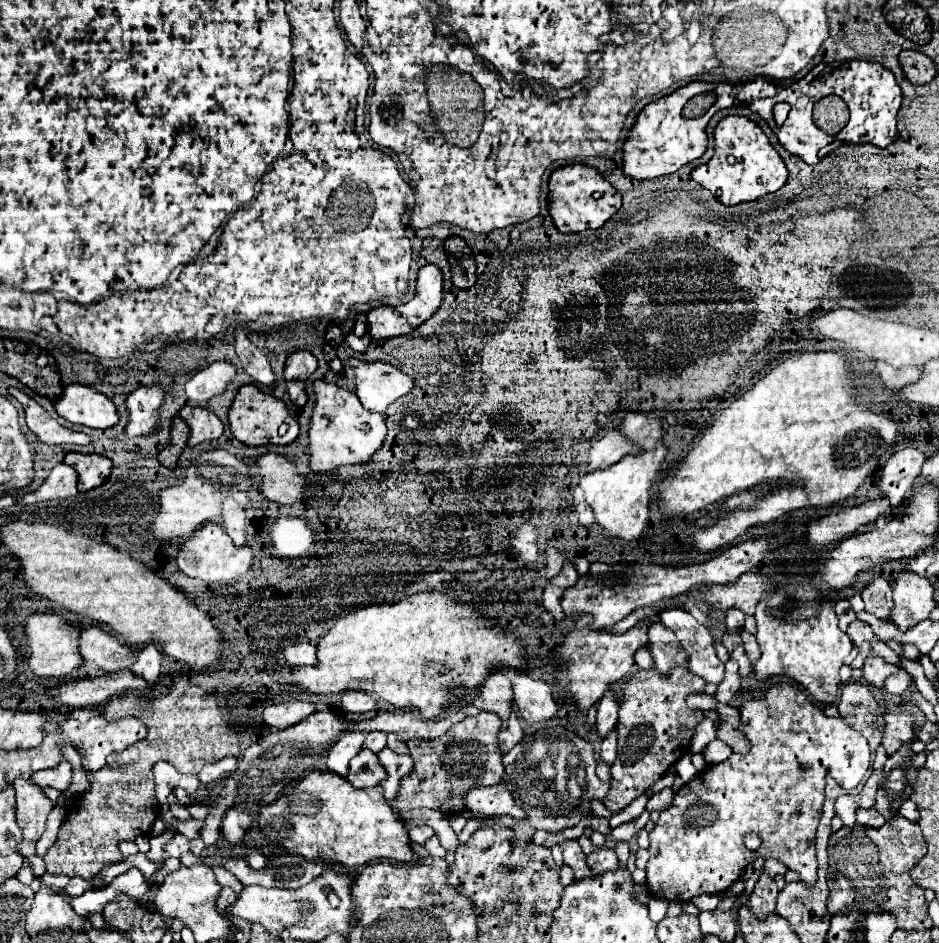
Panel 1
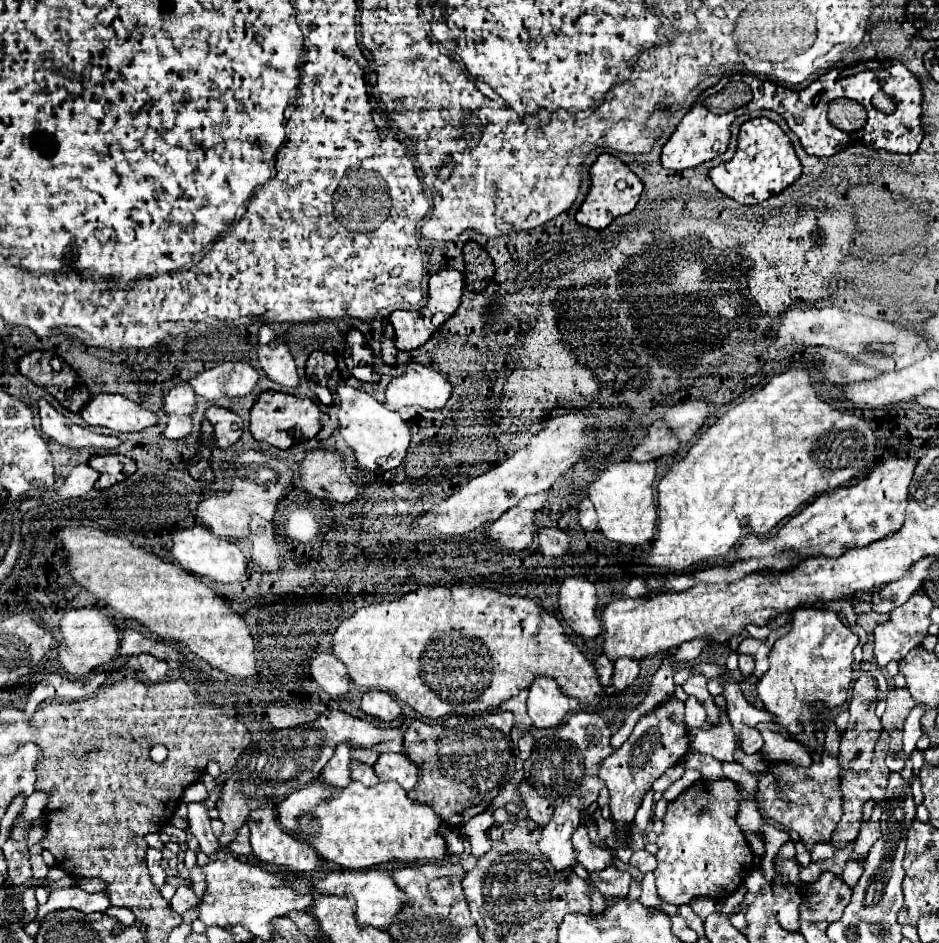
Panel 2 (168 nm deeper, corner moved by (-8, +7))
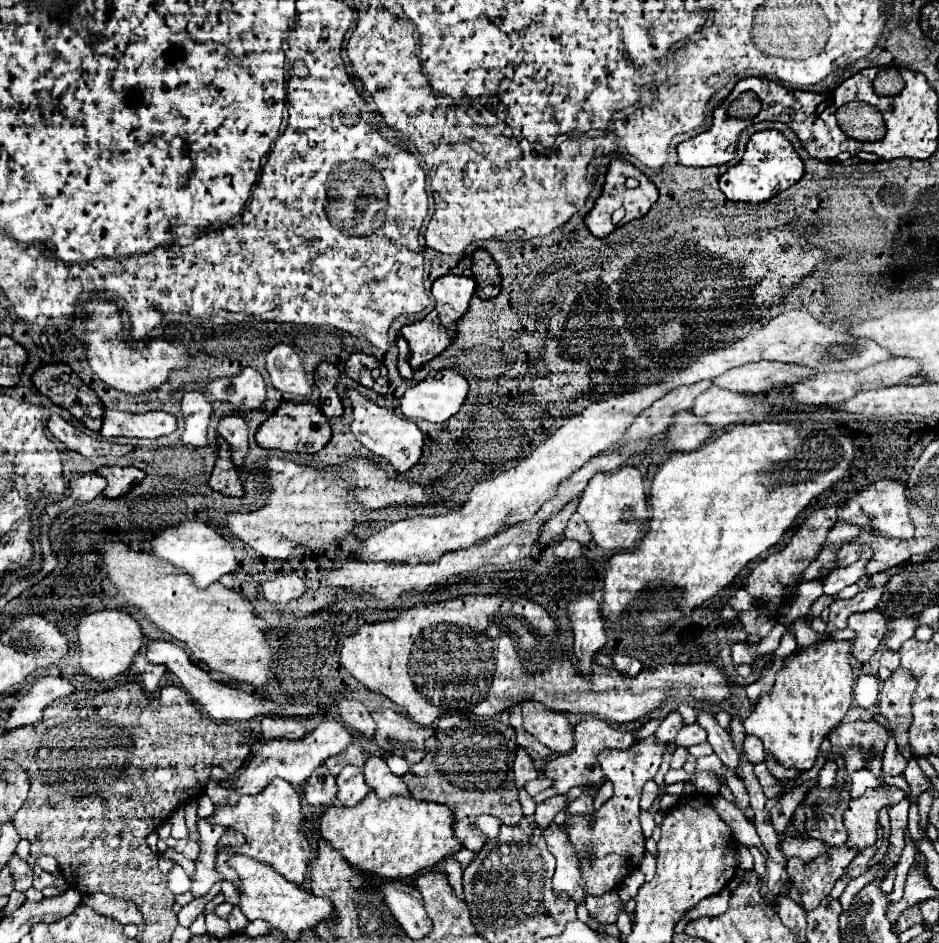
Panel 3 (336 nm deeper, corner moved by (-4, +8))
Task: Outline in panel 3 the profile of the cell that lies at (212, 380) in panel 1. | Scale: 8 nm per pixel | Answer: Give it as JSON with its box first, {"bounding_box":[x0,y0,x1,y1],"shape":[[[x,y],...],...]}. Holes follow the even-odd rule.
{"bounding_box":[206,369,266,409],"shape":[[[242,369],[236,377],[214,379],[206,385],[206,395],[212,401],[226,401],[236,407],[262,409],[266,401],[266,383],[256,369]]]}

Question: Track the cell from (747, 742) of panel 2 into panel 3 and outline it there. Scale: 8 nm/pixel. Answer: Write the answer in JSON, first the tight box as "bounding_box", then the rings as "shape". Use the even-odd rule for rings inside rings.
{"bounding_box":[742,735,764,765],"shape":[[[748,735],[748,737],[744,739],[742,749],[744,749],[744,753],[746,753],[746,757],[748,757],[748,761],[750,761],[752,765],[764,761],[764,747],[762,747],[762,741],[760,741],[758,737]]]}

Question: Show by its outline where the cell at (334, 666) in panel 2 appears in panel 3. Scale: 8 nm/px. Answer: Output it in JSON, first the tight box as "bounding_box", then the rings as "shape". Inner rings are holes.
{"bounding_box":[338,699,376,739],"shape":[[[338,699],[338,709],[338,715],[348,729],[362,733],[366,739],[374,739],[376,723],[372,721],[370,711],[364,707],[364,703],[356,703],[352,699]]]}

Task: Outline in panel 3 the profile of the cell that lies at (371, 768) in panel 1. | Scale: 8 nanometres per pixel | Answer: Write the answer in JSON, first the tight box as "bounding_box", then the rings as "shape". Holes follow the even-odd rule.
{"bounding_box":[338,767,368,807],"shape":[[[344,767],[338,775],[338,803],[344,807],[358,805],[368,795],[368,785],[362,775],[362,767]]]}

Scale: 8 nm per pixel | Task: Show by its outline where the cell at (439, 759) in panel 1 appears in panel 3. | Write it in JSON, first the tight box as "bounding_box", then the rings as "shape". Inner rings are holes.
{"bounding_box":[404,719,522,853],"shape":[[[466,719],[466,725],[458,725],[450,729],[450,733],[448,731],[434,733],[426,741],[426,757],[420,763],[410,767],[410,771],[404,775],[404,783],[408,785],[408,791],[414,799],[434,801],[434,803],[450,807],[456,817],[456,837],[462,841],[466,849],[478,853],[482,845],[486,843],[486,837],[474,825],[478,815],[498,817],[504,825],[516,825],[522,817],[518,785],[514,783],[514,773],[512,773],[514,759],[516,759],[516,733],[510,725],[504,725],[500,721],[492,723],[492,721]]]}

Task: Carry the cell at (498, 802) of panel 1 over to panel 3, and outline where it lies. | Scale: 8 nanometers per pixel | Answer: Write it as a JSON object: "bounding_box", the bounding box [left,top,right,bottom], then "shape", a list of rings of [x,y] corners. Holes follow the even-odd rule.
{"bounding_box":[536,795,568,829],"shape":[[[556,795],[556,797],[550,797],[546,801],[542,801],[538,807],[536,807],[536,825],[546,829],[548,825],[554,823],[554,817],[564,811],[568,807],[568,797],[566,795]]]}

